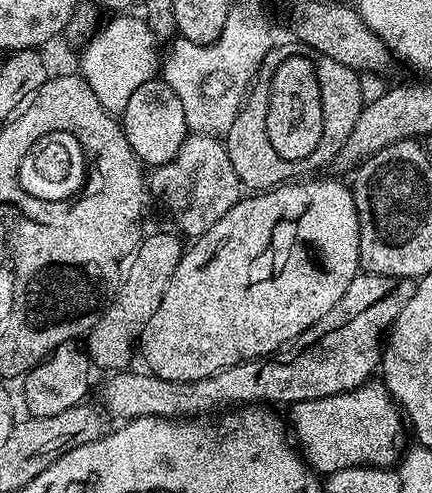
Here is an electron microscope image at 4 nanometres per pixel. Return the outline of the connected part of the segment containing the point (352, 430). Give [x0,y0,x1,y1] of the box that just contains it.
[291,380,407,476]

